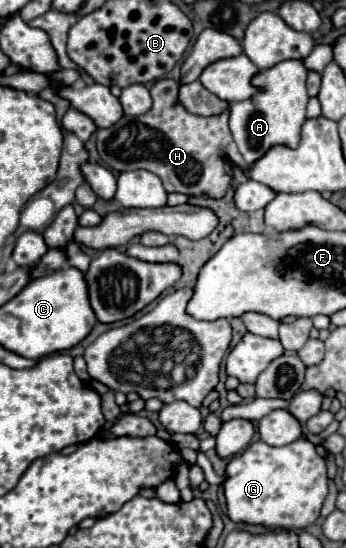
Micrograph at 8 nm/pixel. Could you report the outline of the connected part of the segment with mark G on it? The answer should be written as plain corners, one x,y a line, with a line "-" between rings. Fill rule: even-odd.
307,438
275,448
261,440
251,442
245,452
227,464
229,480
225,486
227,510
233,522
263,524
267,528
307,528
321,512
327,498
325,460
315,452

